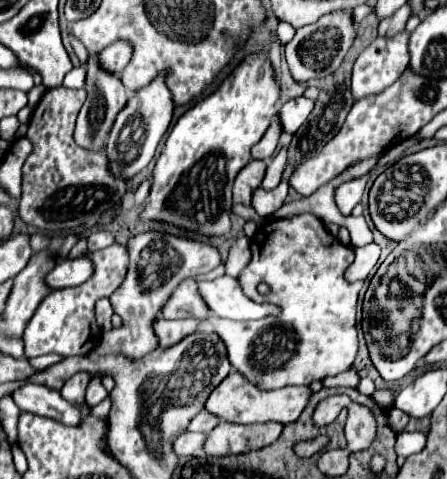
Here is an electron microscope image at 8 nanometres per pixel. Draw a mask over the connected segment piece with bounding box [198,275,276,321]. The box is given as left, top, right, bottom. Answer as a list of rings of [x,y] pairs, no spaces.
[[[224,275],[214,281],[198,283],[200,293],[206,305],[214,311],[214,315],[232,321],[248,321],[248,319],[262,319],[270,313],[276,313],[272,305],[258,305],[248,299],[238,283],[236,277]]]

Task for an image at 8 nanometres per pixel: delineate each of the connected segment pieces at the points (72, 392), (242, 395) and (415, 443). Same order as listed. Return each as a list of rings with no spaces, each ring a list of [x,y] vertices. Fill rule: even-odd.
[[[80,371],[80,373],[76,373],[74,377],[70,377],[70,379],[64,383],[64,387],[60,389],[60,393],[62,393],[66,399],[74,399],[74,403],[80,404],[83,411],[80,422],[84,421],[91,412],[91,409],[85,405],[85,392],[88,381],[90,381],[90,375],[84,373],[84,371]]]
[[[232,371],[210,393],[210,397],[206,401],[206,409],[230,423],[242,423],[242,425],[268,423],[268,421],[290,423],[300,417],[300,411],[308,405],[308,399],[310,399],[308,387],[282,387],[282,389],[274,389],[274,391],[260,391],[250,381],[242,379],[242,375],[238,375],[238,371]]]
[[[402,431],[396,439],[396,453],[400,457],[408,457],[408,455],[413,455],[422,451],[426,445],[426,435],[422,432],[414,431]]]

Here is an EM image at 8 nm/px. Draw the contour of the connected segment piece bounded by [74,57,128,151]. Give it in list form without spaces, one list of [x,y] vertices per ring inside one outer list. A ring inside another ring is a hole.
[[[96,57],[88,59],[86,71],[88,71],[88,75],[86,75],[88,99],[78,113],[78,121],[76,121],[76,129],[74,129],[74,141],[78,147],[82,147],[86,151],[100,151],[106,143],[106,137],[110,133],[110,127],[112,127],[116,115],[124,109],[124,105],[128,101],[128,95],[126,95],[126,89],[122,87],[122,83],[116,75],[110,75],[106,71],[102,73],[102,69],[96,67]]]

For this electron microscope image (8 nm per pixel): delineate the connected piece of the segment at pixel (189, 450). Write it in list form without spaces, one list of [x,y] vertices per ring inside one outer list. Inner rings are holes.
[[[186,431],[186,433],[182,433],[178,439],[176,439],[176,443],[174,443],[174,451],[178,451],[178,455],[180,457],[192,457],[192,455],[198,455],[200,451],[202,451],[202,445],[204,445],[204,441],[206,441],[206,433],[190,433],[190,431]]]

